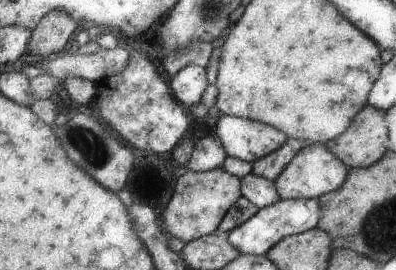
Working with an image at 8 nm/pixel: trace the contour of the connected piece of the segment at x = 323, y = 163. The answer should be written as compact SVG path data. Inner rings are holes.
M311 143L298 154L297 158L282 172L277 186L284 200L286 199L320 199L322 196L335 192L344 186L349 178L350 168L336 154L333 154L328 144Z

